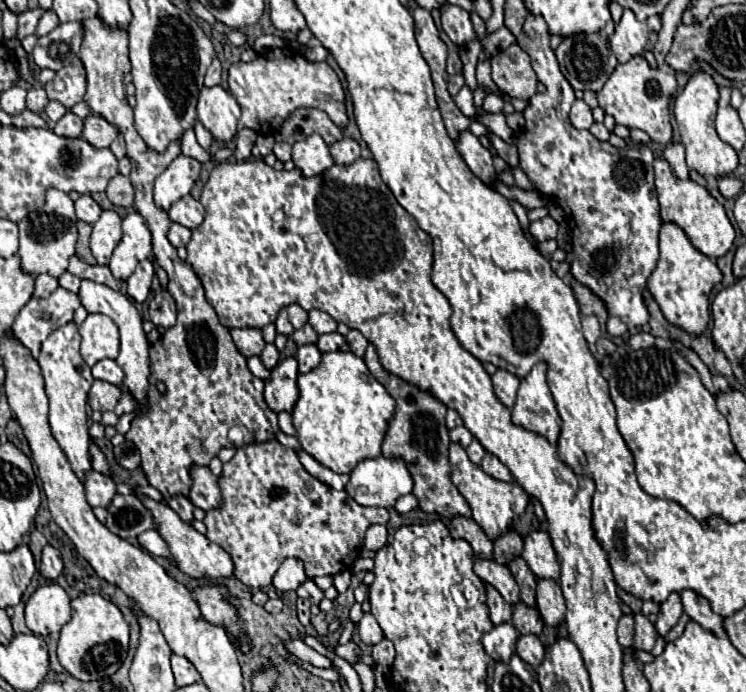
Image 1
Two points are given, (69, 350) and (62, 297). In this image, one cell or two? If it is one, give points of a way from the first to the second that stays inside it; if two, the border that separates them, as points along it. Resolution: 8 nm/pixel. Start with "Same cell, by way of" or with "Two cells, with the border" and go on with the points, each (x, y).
Two cells, with the border (37, 359), (41, 346), (49, 337), (49, 334), (73, 321)

